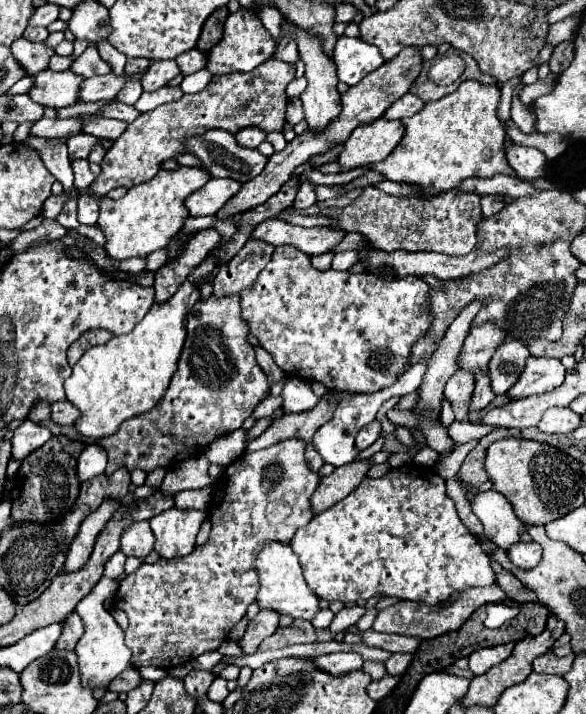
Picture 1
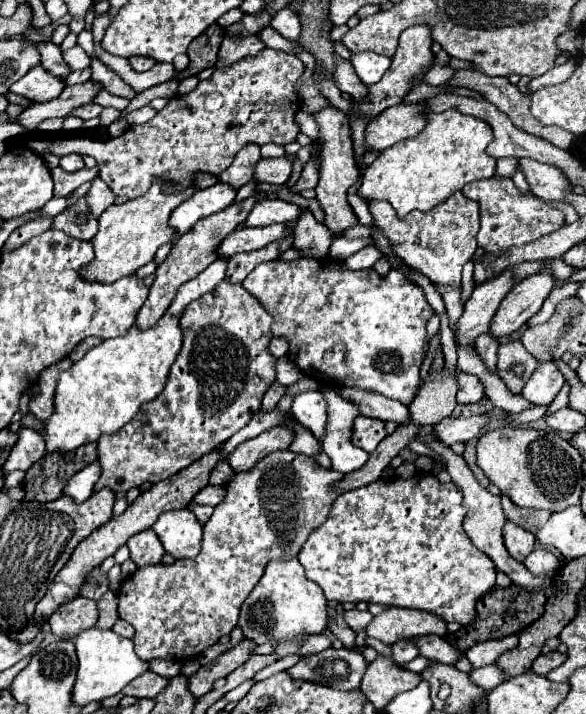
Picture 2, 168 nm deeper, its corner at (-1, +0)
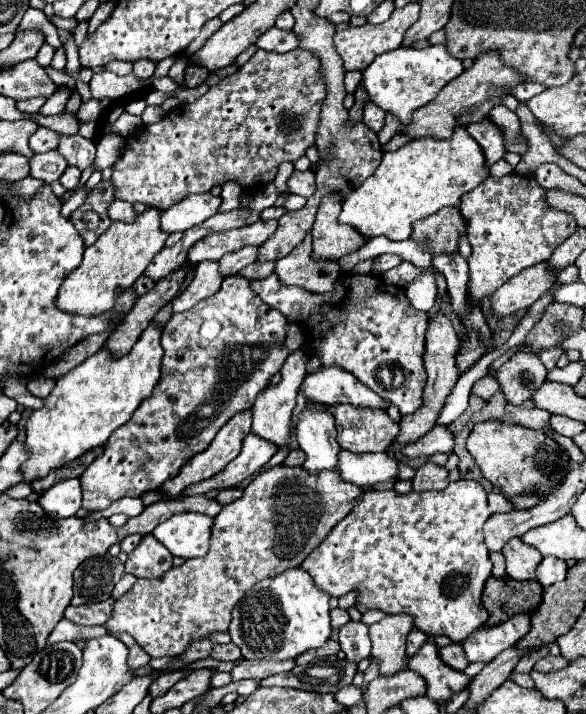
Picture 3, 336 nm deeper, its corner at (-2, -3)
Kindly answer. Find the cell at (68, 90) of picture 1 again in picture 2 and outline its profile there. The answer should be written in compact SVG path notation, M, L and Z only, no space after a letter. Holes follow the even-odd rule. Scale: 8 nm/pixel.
M42 65L32 67L24 77L20 77L20 81L16 81L10 91L28 99L28 101L52 101L54 97L58 97L64 89L64 83L50 75Z

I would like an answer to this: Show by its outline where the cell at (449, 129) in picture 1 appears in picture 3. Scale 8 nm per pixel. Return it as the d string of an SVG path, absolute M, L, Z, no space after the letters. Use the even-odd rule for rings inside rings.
M467 126L455 128L451 138L445 140L433 140L433 138L421 138L411 140L405 146L401 146L395 152L385 152L379 168L375 174L371 174L351 196L343 202L343 210L339 216L341 224L349 224L355 230L359 230L365 238L373 236L387 236L389 240L407 240L413 232L413 222L425 216L435 214L443 206L459 206L459 200L465 192L473 190L477 184L481 184L489 176L487 160L483 156L481 146L477 140L467 132Z

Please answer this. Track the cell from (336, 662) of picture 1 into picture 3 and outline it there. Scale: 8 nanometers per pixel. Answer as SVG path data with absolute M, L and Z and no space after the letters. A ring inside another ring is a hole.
M337 656L311 660L305 666L295 666L289 672L269 676L261 680L261 686L281 686L297 688L309 692L339 692L345 686L351 686L357 664L349 660L339 660Z

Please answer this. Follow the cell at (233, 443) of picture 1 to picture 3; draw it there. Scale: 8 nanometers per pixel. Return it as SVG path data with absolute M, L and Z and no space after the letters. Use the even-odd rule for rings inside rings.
M301 349L291 353L286 359L281 369L281 382L277 386L269 386L265 388L265 392L261 392L261 396L257 396L257 404L253 404L253 424L251 424L251 432L275 442L277 446L289 448L289 440L291 440L291 418L293 418L293 410L295 410L295 398L299 392L299 386L303 382L306 371L307 356Z

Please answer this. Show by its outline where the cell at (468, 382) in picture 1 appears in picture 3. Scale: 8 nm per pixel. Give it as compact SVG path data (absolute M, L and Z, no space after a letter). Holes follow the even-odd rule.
M485 376L485 378L481 378L473 384L473 394L477 394L483 400L489 400L497 392L497 388L499 388L497 380L491 378L491 376Z

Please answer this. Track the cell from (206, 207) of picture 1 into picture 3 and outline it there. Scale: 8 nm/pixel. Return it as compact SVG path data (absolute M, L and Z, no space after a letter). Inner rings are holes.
M209 192L189 196L189 198L173 204L169 210L165 210L161 214L161 230L169 232L169 234L185 232L185 230L201 224L209 216L217 214L221 202L223 202L221 196L213 196Z

